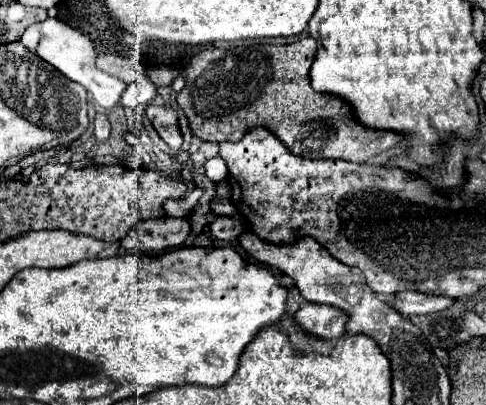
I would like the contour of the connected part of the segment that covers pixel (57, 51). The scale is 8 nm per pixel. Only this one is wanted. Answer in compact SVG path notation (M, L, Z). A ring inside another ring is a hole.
M48 17L46 21L40 21L40 23L30 25L30 27L24 31L24 35L22 35L20 41L22 41L24 47L28 47L32 53L36 53L36 55L42 57L44 61L48 61L52 67L56 67L62 75L66 75L68 79L72 79L72 81L80 83L82 87L86 87L86 91L94 95L94 101L96 101L100 107L112 109L112 107L120 101L120 95L122 95L122 91L126 89L126 83L124 83L120 77L110 75L110 73L106 73L106 71L100 71L100 69L96 67L96 57L98 57L98 55L96 55L96 49L94 49L94 45L92 45L92 41L90 41L82 31L70 27L68 23L60 21L58 17L54 17L54 19Z

